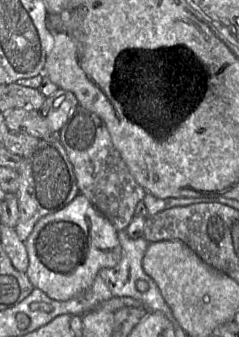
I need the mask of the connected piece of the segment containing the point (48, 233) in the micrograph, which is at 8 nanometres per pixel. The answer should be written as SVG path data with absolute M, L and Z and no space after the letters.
M79 193L66 207L39 219L24 242L28 254L26 275L48 297L67 301L88 289L98 272L121 259L117 231L93 204Z

